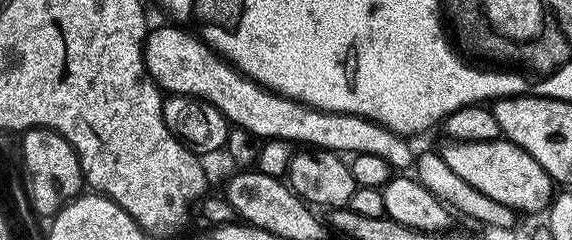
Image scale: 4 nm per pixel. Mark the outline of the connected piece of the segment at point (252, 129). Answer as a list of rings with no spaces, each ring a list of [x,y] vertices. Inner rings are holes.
[[[165,22],[159,28],[151,27],[142,47],[146,72],[163,93],[171,96],[194,96],[210,103],[233,127],[242,127],[259,141],[286,140],[293,146],[323,148],[329,152],[347,154],[376,154],[384,158],[391,169],[406,170],[415,163],[416,152],[410,149],[411,141],[376,122],[356,114],[322,112],[299,100],[281,96],[250,80],[239,72],[230,61],[208,47],[201,35],[194,36],[185,27],[174,22]]]

